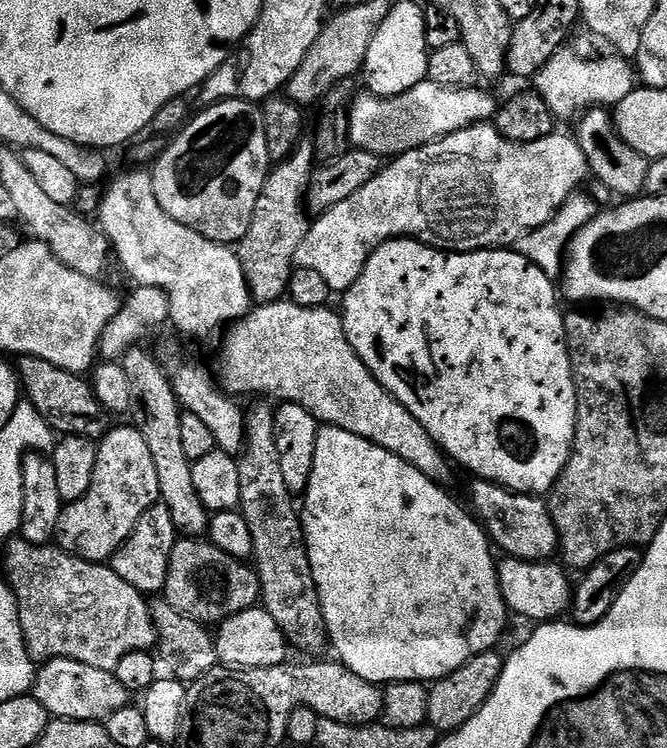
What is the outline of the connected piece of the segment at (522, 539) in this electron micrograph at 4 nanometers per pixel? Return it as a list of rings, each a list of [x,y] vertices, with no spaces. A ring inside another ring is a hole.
[[[479,478],[471,481],[472,489],[469,490],[468,496],[472,499],[471,507],[476,507],[475,515],[478,517],[479,523],[488,534],[488,539],[497,549],[504,551],[505,557],[513,560],[539,560],[548,562],[557,555],[560,539],[556,533],[554,522],[548,513],[548,505],[539,495],[521,494],[518,492],[509,492],[507,488],[502,488],[498,484],[491,484],[488,480]]]

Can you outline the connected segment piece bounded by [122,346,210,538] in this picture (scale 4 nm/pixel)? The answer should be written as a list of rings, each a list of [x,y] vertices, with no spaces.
[[[144,346],[130,349],[122,363],[126,375],[130,377],[130,420],[142,438],[146,438],[146,447],[154,457],[160,503],[170,510],[170,518],[174,518],[177,533],[188,538],[207,537],[210,532],[210,513],[206,506],[202,506],[202,498],[198,498],[192,473],[193,460],[186,458],[182,446],[182,409],[180,399],[174,394],[168,380],[168,373],[163,363],[157,357],[155,360]]]

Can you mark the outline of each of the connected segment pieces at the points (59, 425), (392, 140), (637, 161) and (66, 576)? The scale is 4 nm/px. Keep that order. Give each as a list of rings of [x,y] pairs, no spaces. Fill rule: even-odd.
[[[21,356],[18,360],[18,379],[27,403],[32,404],[42,418],[46,418],[53,433],[94,441],[99,441],[108,433],[108,411],[100,405],[98,398],[94,398],[91,383],[81,373],[67,372],[54,366],[54,362],[46,362],[37,356]]]
[[[426,79],[397,96],[357,95],[350,112],[351,147],[381,158],[395,158],[471,124],[491,121],[498,111],[498,101],[490,93],[483,92],[482,88],[447,88]]]
[[[607,107],[590,108],[579,117],[575,125],[574,139],[579,144],[582,154],[588,163],[591,179],[597,180],[604,188],[609,188],[616,198],[636,198],[646,189],[646,178],[650,162],[634,146],[626,146],[626,142],[616,133],[616,125],[612,123],[612,112]]]
[[[23,538],[9,540],[3,552],[3,575],[16,595],[24,641],[33,661],[70,658],[74,662],[86,662],[86,666],[94,669],[113,672],[126,654],[155,647],[156,628],[145,595],[118,577],[109,565],[91,564],[55,546],[31,544]]]

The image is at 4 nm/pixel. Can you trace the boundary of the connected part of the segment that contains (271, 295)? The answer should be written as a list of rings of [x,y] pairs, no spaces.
[[[301,139],[300,144],[287,159],[277,163],[268,174],[254,205],[254,218],[250,230],[240,239],[238,255],[246,274],[248,289],[257,305],[274,304],[285,299],[288,283],[296,264],[296,251],[306,238],[310,223],[306,211],[309,182],[316,168],[315,148],[311,139]]]

